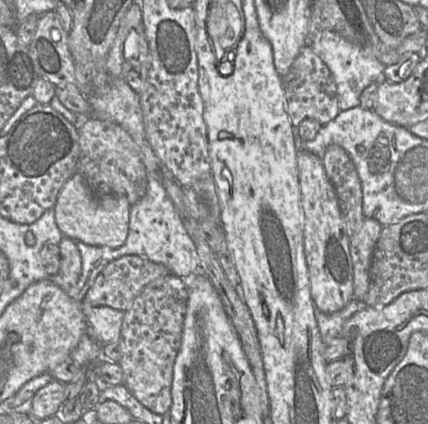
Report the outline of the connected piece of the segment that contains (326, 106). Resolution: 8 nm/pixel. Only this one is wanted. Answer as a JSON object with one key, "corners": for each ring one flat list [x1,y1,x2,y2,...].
{"corners":[[305,45,288,72,281,78,285,95,286,111,293,127,298,127,305,119,313,119,321,125,332,121,340,112,338,93,334,78,310,45]]}

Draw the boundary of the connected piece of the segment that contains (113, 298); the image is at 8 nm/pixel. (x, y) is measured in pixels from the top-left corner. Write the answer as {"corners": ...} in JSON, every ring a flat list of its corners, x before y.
{"corners":[[124,255,106,265,82,301,91,306,108,306,125,312,146,285,169,274,171,272,163,264,152,262,138,255]]}

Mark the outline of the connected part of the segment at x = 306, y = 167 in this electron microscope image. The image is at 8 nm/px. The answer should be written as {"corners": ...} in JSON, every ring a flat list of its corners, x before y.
{"corners":[[297,151,297,167,304,215,303,245,308,267,310,293,317,310,325,314,343,309,353,299,353,265,335,189,323,168,322,159]]}

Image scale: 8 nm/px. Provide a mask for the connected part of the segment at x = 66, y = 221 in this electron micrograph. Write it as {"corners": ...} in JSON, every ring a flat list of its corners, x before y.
{"corners":[[75,173,61,188,53,207,55,222,63,234,92,246,121,247,127,238,131,205,123,196,95,196,80,173]]}

